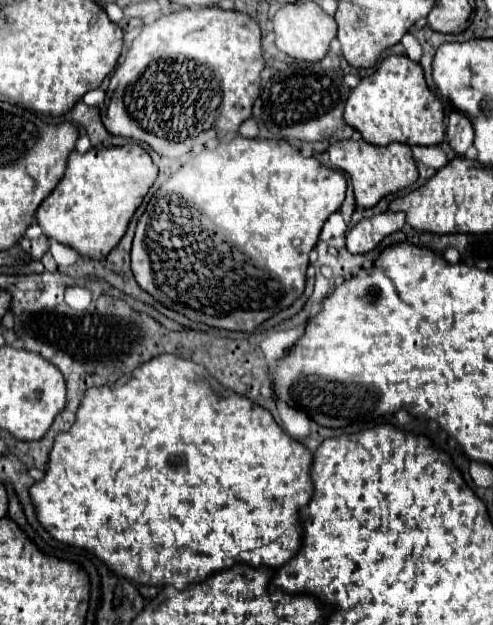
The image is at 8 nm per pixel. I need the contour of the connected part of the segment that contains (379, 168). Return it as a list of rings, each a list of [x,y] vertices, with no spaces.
[[[346,139],[336,141],[328,149],[330,161],[344,173],[350,175],[354,185],[356,203],[360,207],[374,207],[382,197],[390,193],[398,193],[406,187],[410,187],[418,179],[416,161],[412,157],[412,149],[406,143],[390,143],[386,147],[374,147],[366,143],[364,139]]]

